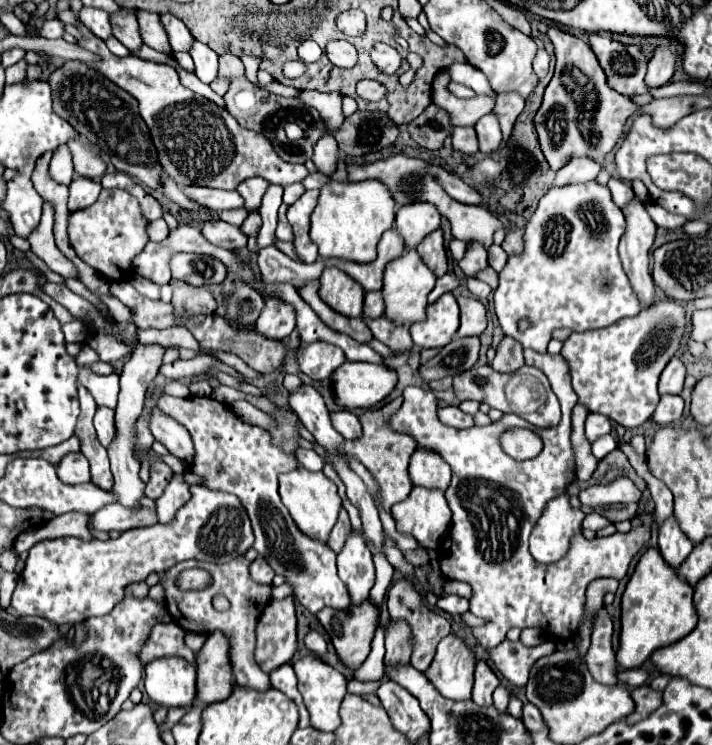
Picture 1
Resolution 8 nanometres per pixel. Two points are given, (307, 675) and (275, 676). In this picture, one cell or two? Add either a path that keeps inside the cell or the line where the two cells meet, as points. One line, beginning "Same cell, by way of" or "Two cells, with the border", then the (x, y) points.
Two cells, with the border (293, 665), (294, 671), (297, 675), (297, 688), (298, 691), (301, 693), (304, 705), (306, 706), (306, 709), (309, 713), (309, 726)

